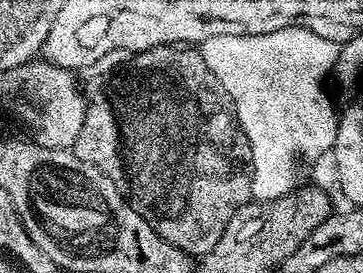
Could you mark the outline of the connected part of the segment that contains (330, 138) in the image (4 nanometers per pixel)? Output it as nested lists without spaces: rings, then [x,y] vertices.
[[[290,25],[281,31],[269,31],[269,35],[217,35],[217,39],[205,39],[201,46],[201,52],[205,63],[209,63],[209,71],[217,75],[221,87],[231,97],[231,103],[235,106],[235,117],[239,120],[239,126],[243,128],[243,133],[249,139],[249,151],[251,152],[251,195],[257,201],[272,201],[286,197],[288,193],[296,188],[295,180],[299,177],[299,172],[303,169],[303,161],[315,161],[318,157],[323,157],[332,152],[337,139],[337,127],[339,126],[339,113],[333,102],[327,98],[327,93],[323,90],[323,80],[328,80],[329,74],[334,70],[337,63],[340,42],[321,39],[321,35],[313,35],[300,25]]]

